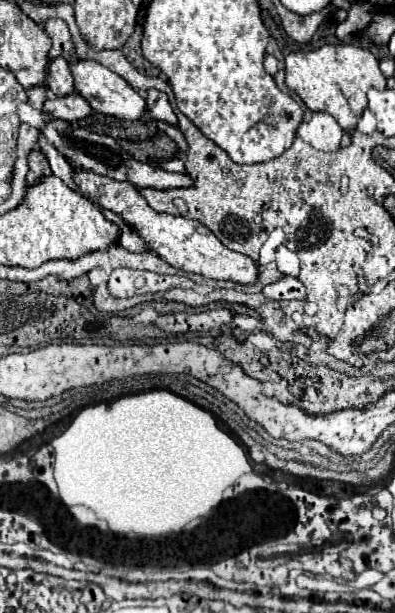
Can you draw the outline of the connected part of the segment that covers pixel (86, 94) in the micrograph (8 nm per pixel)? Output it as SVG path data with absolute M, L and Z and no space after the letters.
M75 61L69 63L75 79L75 91L91 105L93 111L103 115L115 115L119 119L141 119L145 115L145 97L137 93L123 77L109 71L97 61Z

